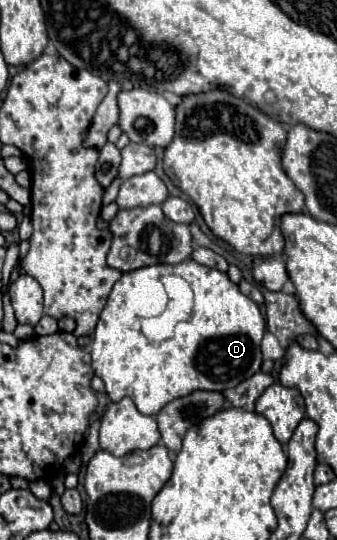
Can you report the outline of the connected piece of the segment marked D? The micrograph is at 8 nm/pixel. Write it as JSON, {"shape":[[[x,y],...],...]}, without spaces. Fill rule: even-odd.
{"shape":[[[193,259],[176,265],[158,263],[123,273],[113,285],[93,333],[91,367],[103,379],[113,403],[131,397],[143,415],[155,417],[169,401],[191,391],[225,391],[255,375],[263,361],[259,349],[263,333],[265,319],[259,307],[231,283],[227,273],[199,265]],[[169,275],[183,277],[191,283],[191,317],[173,327],[171,339],[155,343],[143,335],[141,319],[157,317],[165,311],[169,295],[163,277]]]}

